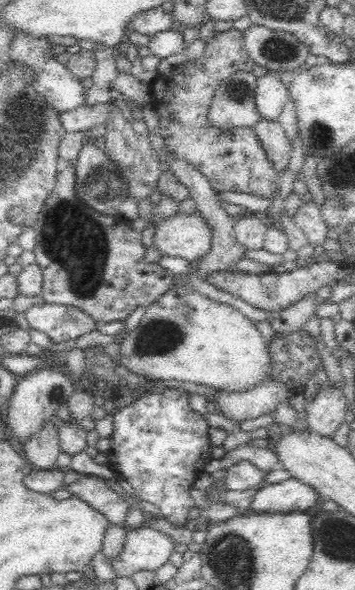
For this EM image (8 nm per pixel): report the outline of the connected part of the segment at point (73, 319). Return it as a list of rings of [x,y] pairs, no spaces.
[[[43,303],[24,312],[29,326],[47,334],[53,343],[78,339],[96,330],[96,321],[75,306]]]

